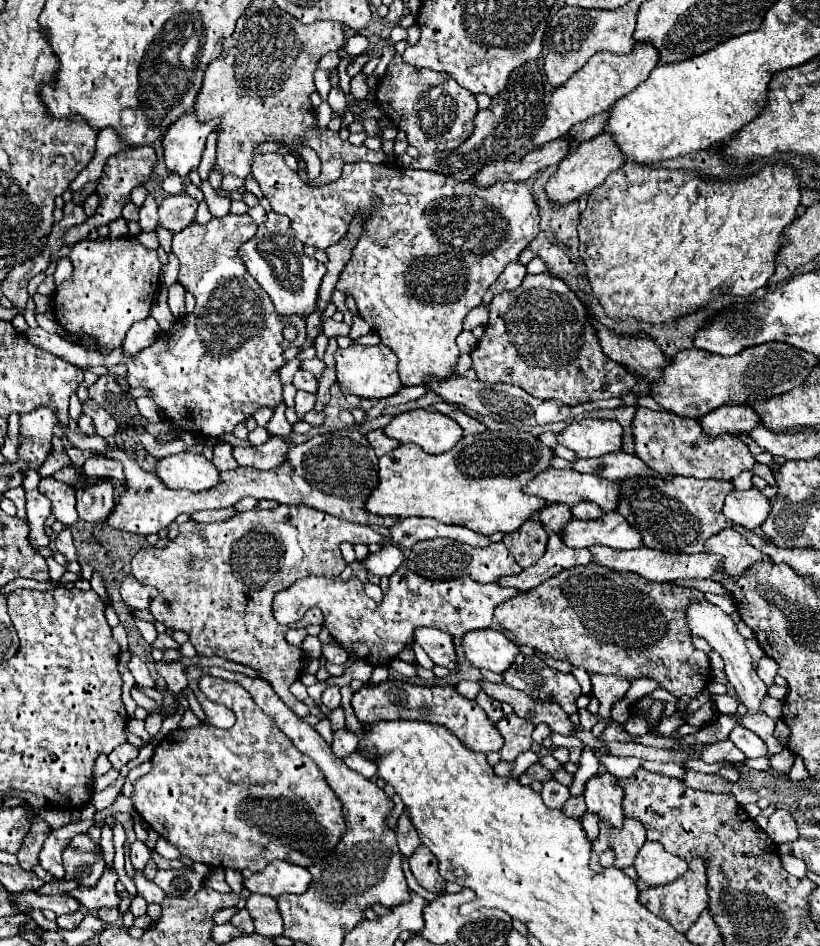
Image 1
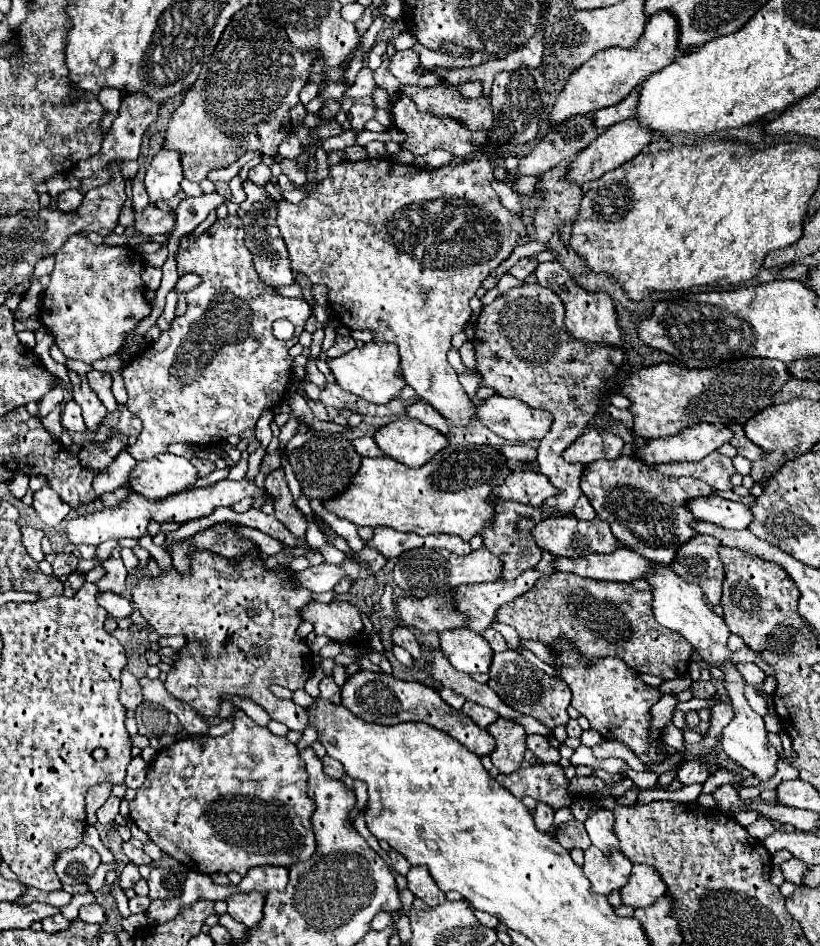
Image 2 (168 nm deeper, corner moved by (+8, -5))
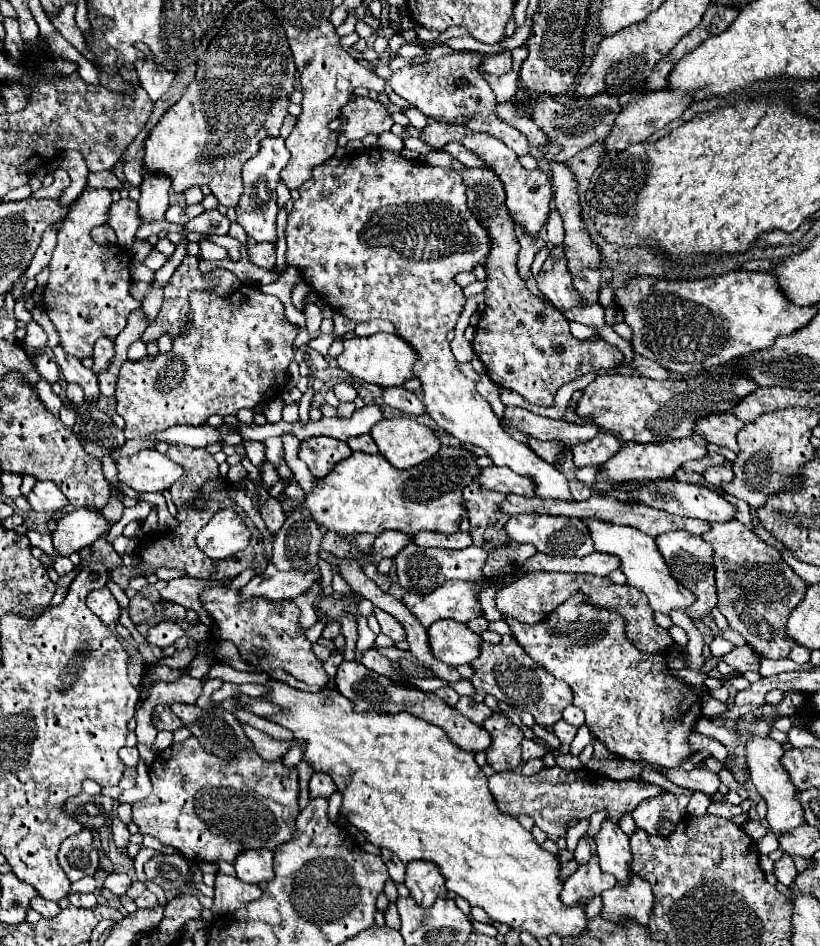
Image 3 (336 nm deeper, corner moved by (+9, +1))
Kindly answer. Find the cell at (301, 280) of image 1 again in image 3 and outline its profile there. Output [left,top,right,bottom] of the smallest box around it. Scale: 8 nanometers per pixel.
[237,136,289,242]

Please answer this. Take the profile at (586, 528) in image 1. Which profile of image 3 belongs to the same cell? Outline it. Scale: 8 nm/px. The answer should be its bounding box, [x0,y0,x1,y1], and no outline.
[505,514,593,556]

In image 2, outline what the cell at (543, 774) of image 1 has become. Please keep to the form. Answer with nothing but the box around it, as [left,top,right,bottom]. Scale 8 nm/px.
[496,764,570,810]

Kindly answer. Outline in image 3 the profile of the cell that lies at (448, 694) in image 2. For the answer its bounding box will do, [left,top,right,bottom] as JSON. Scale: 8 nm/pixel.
[435,686,459,706]

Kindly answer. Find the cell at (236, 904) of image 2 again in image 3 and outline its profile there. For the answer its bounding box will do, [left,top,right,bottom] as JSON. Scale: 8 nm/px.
[213,870,261,914]

